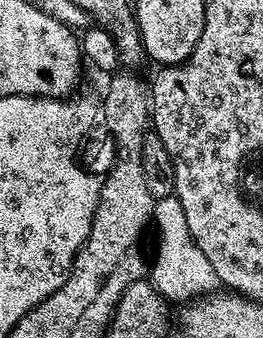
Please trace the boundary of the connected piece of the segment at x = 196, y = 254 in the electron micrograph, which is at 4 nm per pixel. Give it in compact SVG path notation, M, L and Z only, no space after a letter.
M175 193L165 198L155 199L152 208L152 221L154 223L154 234L156 230L156 259L150 262L150 281L154 289L176 304L184 304L189 300L205 297L217 289L218 279L210 260L202 256L202 248L194 244L190 236L190 228L186 228L186 212L182 212L182 204L176 199Z

